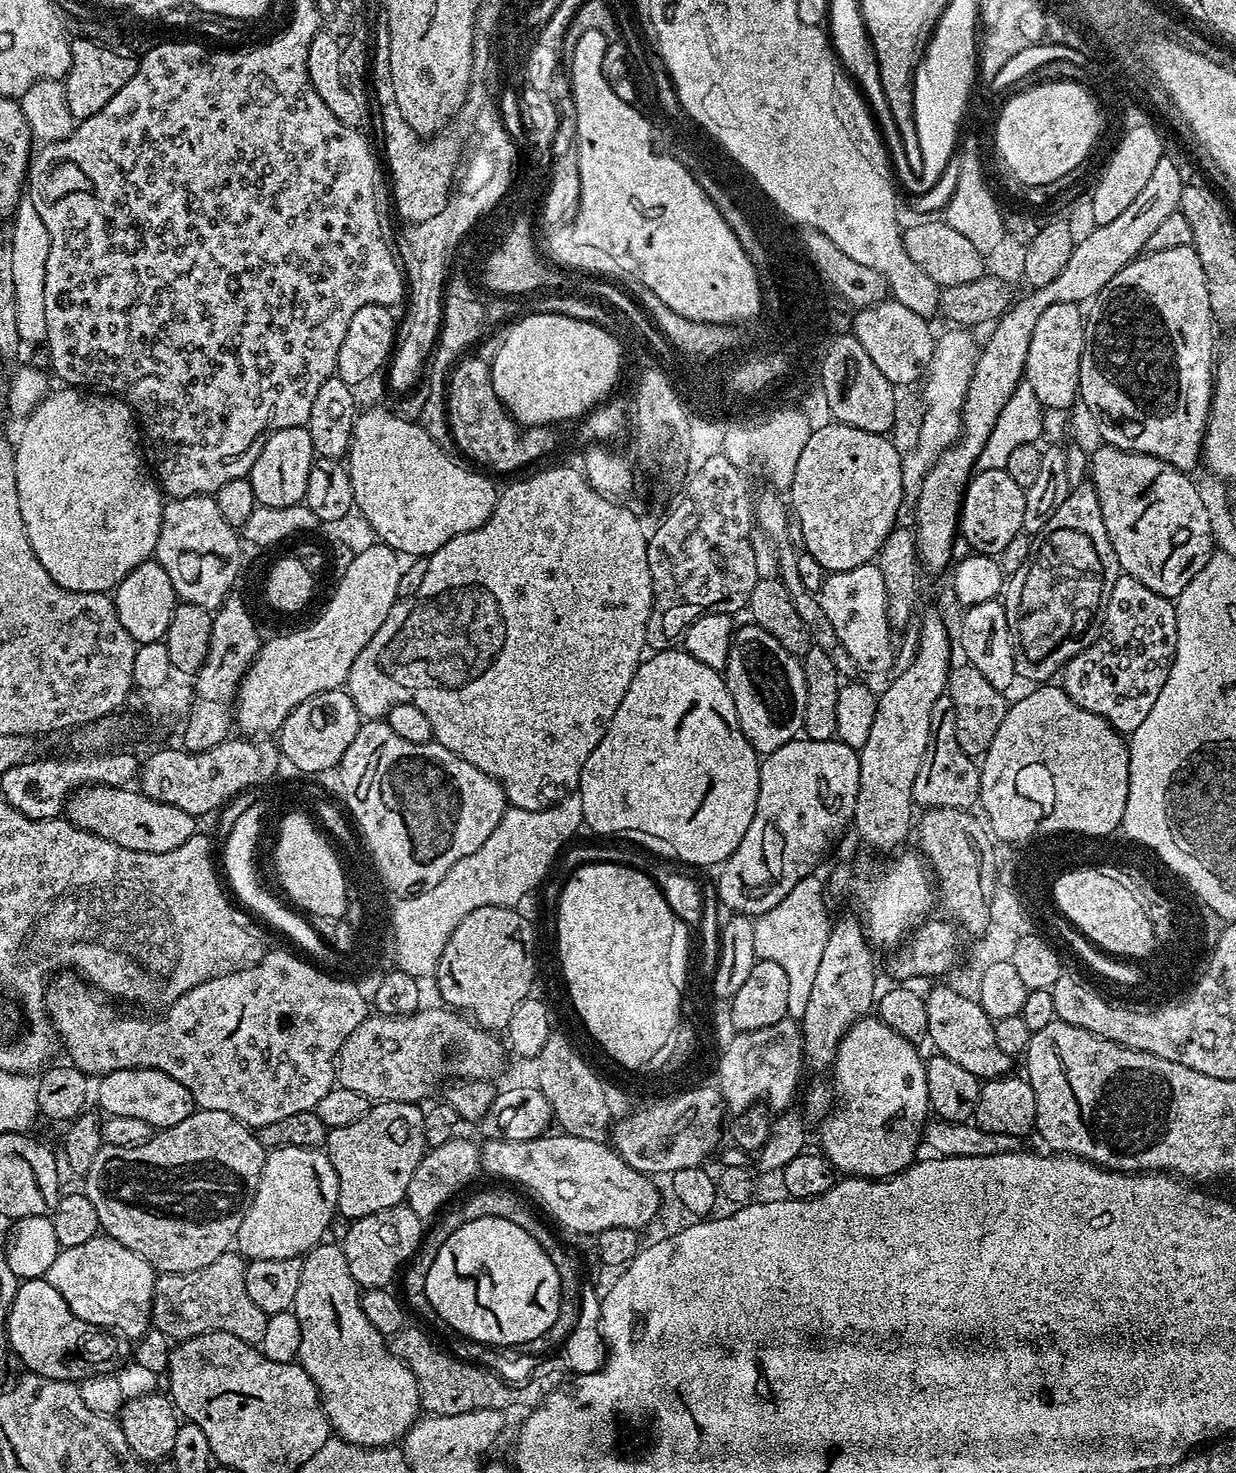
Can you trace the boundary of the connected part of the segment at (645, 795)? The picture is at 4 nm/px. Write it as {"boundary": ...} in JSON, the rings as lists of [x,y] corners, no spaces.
{"boundary":[[[683,650],[652,652],[647,658],[641,659],[630,682],[630,690],[626,690],[626,698],[622,698],[618,710],[614,710],[614,718],[610,718],[610,726],[606,726],[606,734],[602,734],[602,742],[594,746],[590,758],[586,758],[586,766],[582,766],[578,795],[582,798],[584,824],[592,827],[600,838],[608,838],[604,836],[611,832],[641,832],[644,836],[653,836],[666,847],[672,848],[673,854],[688,864],[723,865],[725,860],[732,857],[734,850],[738,850],[746,830],[750,830],[750,822],[754,822],[758,806],[760,761],[761,757],[752,749],[752,743],[746,738],[746,734],[742,734],[738,714],[734,710],[734,698],[730,698],[730,690],[723,675],[717,669],[698,662],[698,658]]]}

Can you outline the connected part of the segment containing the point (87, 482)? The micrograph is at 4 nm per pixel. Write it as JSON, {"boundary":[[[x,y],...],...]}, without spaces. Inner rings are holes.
{"boundary":[[[60,386],[57,392],[49,391],[23,421],[20,441],[14,444],[18,506],[22,506],[22,522],[26,522],[26,534],[38,562],[46,566],[46,574],[59,588],[111,593],[134,566],[153,559],[165,501],[146,463],[131,408],[119,398],[87,400],[84,395],[75,386]]]}

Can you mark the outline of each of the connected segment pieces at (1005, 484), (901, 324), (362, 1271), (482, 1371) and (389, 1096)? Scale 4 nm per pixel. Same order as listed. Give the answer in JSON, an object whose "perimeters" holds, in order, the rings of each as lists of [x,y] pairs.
{"perimeters":[[[[980,468],[968,481],[968,489],[964,491],[964,502],[960,505],[959,535],[973,553],[981,556],[999,557],[1001,552],[1010,546],[1010,541],[1024,532],[1022,513],[1026,511],[1024,488],[1010,478],[1006,468]]],[[[891,298],[872,307],[861,308],[854,315],[852,334],[862,343],[866,354],[873,359],[874,366],[882,371],[886,379],[899,387],[914,381],[917,383],[922,376],[922,366],[932,360],[936,345],[928,326],[929,321]]],[[[407,1203],[395,1204],[392,1208],[378,1210],[378,1214],[366,1214],[366,1218],[351,1221],[342,1247],[346,1254],[346,1266],[350,1266],[350,1274],[354,1274],[354,1282],[364,1290],[388,1288],[391,1280],[395,1276],[397,1279],[401,1269],[420,1249],[425,1231],[425,1221],[420,1220]]],[[[405,1326],[401,1332],[397,1332],[390,1347],[414,1374],[420,1391],[421,1409],[430,1416],[466,1414],[475,1408],[499,1412],[509,1410],[508,1408],[531,1410],[541,1404],[551,1392],[558,1390],[566,1380],[565,1361],[560,1358],[559,1360],[544,1358],[535,1365],[528,1379],[520,1383],[512,1383],[489,1368],[452,1356],[439,1343],[436,1345],[422,1329],[412,1326]]],[[[447,1006],[440,1008],[421,1007],[409,1016],[369,1015],[342,1042],[342,1050],[336,1055],[336,1084],[346,1090],[354,1090],[369,1102],[393,1100],[394,1102],[424,1102],[428,1092],[432,1092],[440,1083],[454,1080],[486,1080],[493,1074],[505,1049],[495,1040],[489,1029],[477,1026],[467,1015]]]]}

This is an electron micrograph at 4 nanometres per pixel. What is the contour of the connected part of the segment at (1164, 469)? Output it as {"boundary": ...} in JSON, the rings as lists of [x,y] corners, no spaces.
{"boundary":[[[1101,443],[1100,448],[1091,449],[1090,452],[1090,482],[1096,487],[1098,494],[1098,506],[1102,506],[1102,522],[1106,522],[1106,534],[1110,534],[1110,542],[1114,554],[1120,563],[1120,571],[1123,575],[1138,578],[1138,582],[1142,582],[1142,586],[1150,586],[1150,590],[1154,590],[1154,594],[1175,598],[1182,594],[1182,590],[1186,590],[1186,586],[1190,586],[1190,582],[1197,574],[1208,564],[1211,558],[1214,545],[1212,545],[1212,516],[1208,513],[1208,508],[1204,505],[1204,500],[1200,497],[1200,492],[1196,489],[1196,484],[1191,480],[1187,471],[1174,468],[1162,462],[1153,456],[1146,454],[1138,454],[1137,452],[1123,452],[1114,446]]]}

